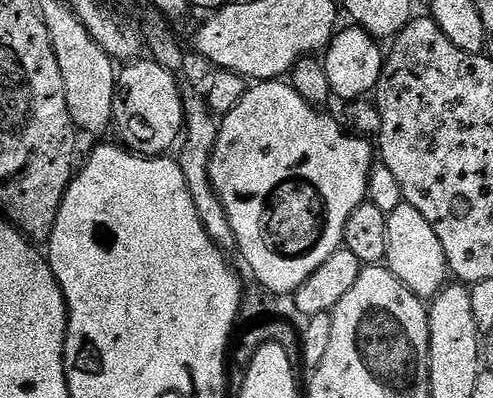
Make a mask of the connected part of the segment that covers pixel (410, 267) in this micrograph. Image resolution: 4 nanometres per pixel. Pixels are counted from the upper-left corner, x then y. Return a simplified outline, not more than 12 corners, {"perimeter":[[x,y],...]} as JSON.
{"perimeter":[[402,205],[387,214],[386,265],[431,300],[450,278],[430,220]]}

